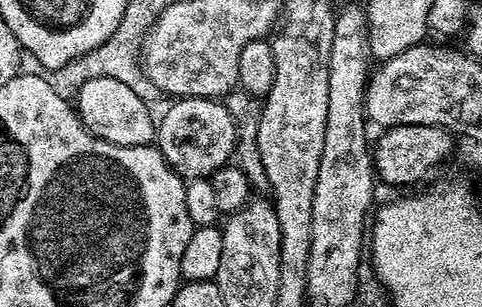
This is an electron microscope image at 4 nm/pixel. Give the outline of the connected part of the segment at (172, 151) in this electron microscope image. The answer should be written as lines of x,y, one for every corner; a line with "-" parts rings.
183,97
173,102
174,106
167,111
156,125
156,147
164,155
164,159
183,179
205,177
207,179
219,167
227,164
235,156
238,143
238,126
221,100
209,97

